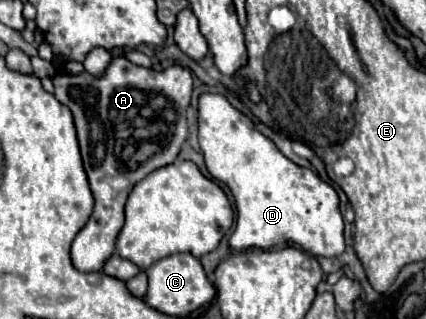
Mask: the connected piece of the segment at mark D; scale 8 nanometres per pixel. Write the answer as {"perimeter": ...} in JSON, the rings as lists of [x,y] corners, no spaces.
{"perimeter":[[[204,93],[198,103],[198,141],[204,155],[204,163],[208,173],[226,183],[236,199],[236,229],[230,235],[230,245],[234,249],[270,249],[274,245],[282,245],[282,241],[292,241],[300,245],[304,251],[316,257],[336,257],[344,251],[344,223],[338,209],[336,191],[324,183],[312,169],[300,167],[286,159],[276,145],[262,135],[254,123],[234,109],[226,97]]]}

